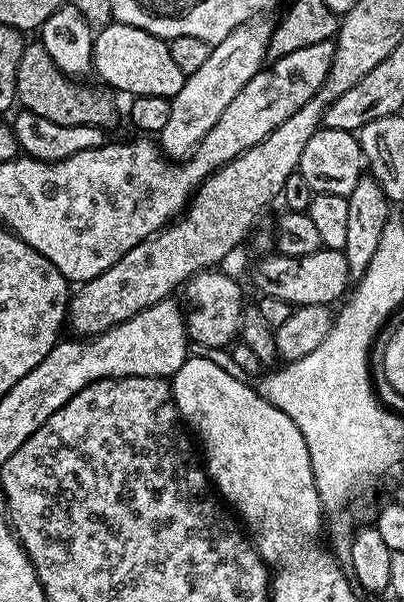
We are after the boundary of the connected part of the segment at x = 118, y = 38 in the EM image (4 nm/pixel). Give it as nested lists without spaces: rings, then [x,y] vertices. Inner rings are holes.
[[[108,22],[101,32],[99,29],[95,33],[92,42],[92,66],[95,75],[100,75],[105,80],[101,81],[109,89],[117,93],[128,92],[129,97],[158,94],[171,98],[178,94],[178,90],[182,90],[185,80],[182,70],[178,70],[174,57],[170,55],[168,41],[129,24]]]

